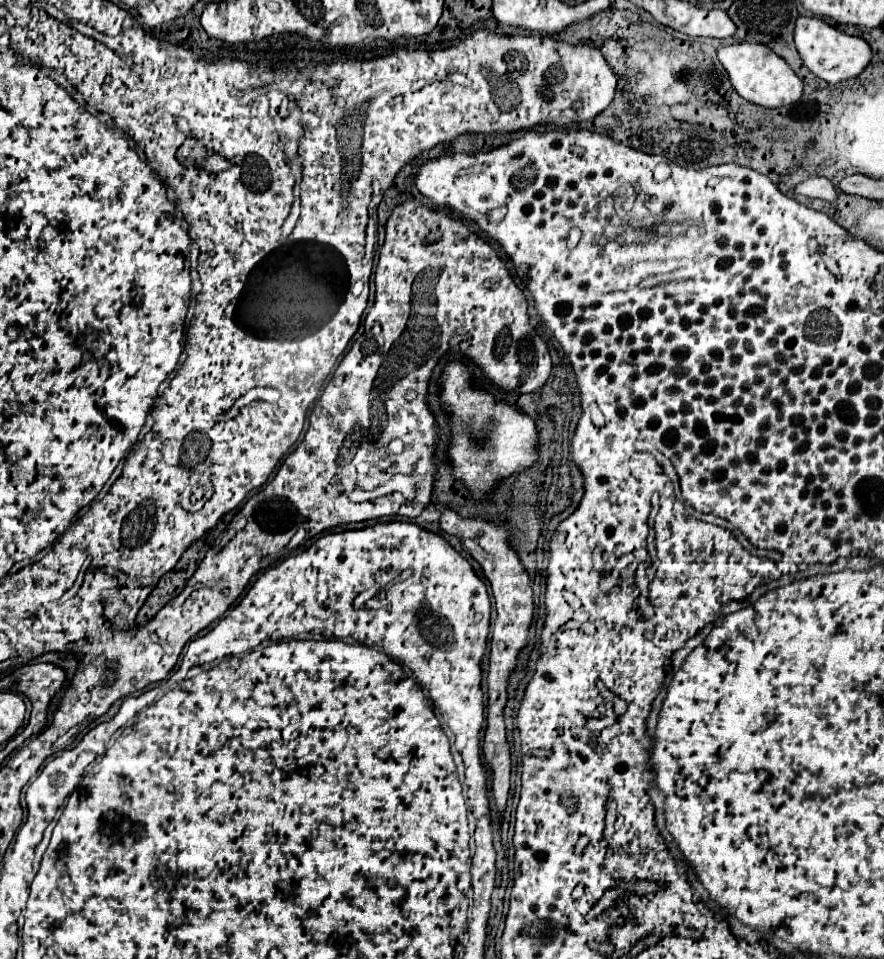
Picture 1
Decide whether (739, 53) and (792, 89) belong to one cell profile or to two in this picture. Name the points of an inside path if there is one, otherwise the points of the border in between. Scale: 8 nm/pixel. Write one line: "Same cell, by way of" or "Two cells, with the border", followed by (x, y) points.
Same cell, by way of (764, 78)

